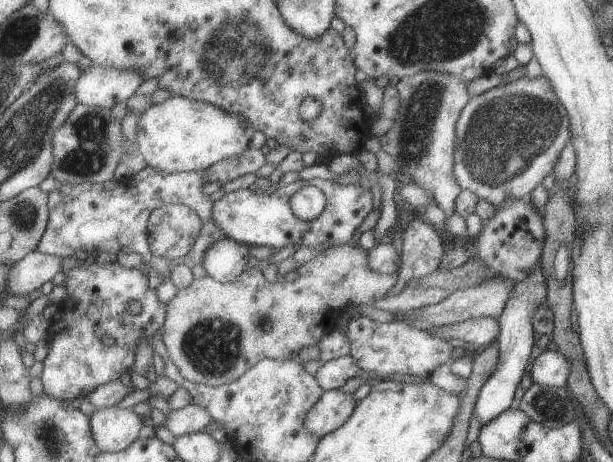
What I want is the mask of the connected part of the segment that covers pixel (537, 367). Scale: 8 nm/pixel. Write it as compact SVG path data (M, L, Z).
M543 350L530 366L529 378L543 387L564 387L569 373L567 360L558 351Z

